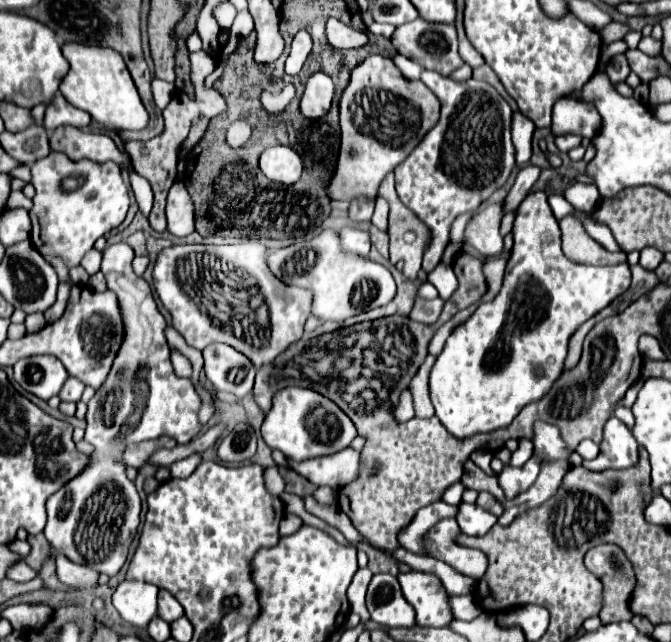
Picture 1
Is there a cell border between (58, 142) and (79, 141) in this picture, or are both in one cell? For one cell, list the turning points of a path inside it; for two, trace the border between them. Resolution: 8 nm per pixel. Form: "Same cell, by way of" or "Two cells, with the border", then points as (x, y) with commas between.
Same cell, by way of (69, 140)

